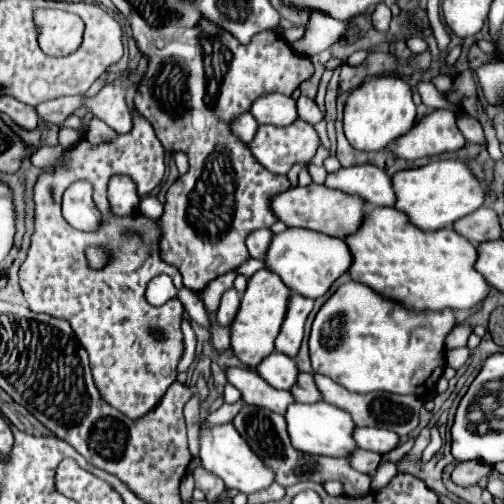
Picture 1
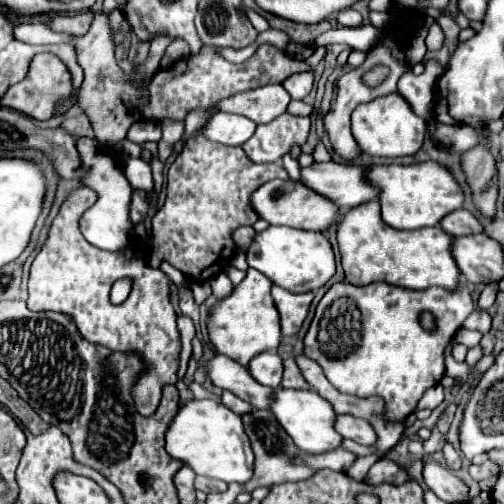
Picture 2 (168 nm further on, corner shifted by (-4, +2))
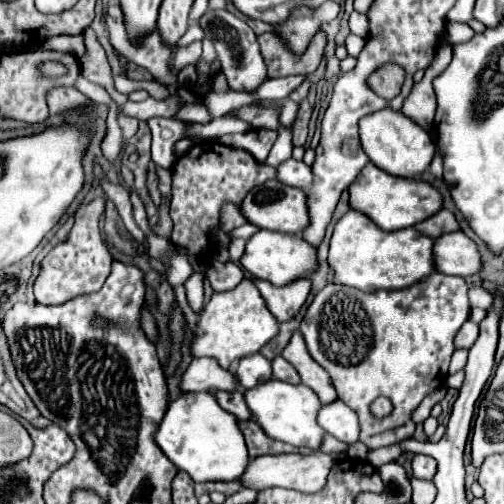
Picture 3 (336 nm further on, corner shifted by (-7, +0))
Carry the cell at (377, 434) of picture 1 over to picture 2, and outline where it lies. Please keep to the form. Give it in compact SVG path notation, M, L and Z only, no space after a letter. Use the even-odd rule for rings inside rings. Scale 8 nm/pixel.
M336 415L334 427L342 437L352 439L360 445L372 445L376 441L376 431L366 419L360 419L354 415Z

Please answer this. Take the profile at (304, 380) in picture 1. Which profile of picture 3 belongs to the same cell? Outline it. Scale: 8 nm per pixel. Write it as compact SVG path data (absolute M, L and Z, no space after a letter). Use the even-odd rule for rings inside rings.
M275 357L273 359L273 377L279 379L279 381L285 381L285 383L301 383L301 377L299 373L293 369L291 363L287 363L283 357Z

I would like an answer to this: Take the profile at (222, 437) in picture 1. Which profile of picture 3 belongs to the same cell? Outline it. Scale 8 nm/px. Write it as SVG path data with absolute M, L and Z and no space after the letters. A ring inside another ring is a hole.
M183 393L171 401L155 441L177 469L187 471L195 483L235 481L249 465L249 453L237 417L227 413L211 393Z

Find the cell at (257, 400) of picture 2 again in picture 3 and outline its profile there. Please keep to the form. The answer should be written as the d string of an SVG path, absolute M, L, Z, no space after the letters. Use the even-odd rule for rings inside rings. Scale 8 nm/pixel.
M209 357L193 359L189 369L183 375L181 381L183 391L235 391L239 385L235 385L235 377L231 377L229 369L223 369L217 361L211 361Z

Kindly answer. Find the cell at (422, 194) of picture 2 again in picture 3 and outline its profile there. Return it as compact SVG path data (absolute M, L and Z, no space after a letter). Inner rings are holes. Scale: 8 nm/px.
M367 163L363 171L359 173L357 181L349 187L349 203L351 209L357 209L371 217L373 223L377 223L383 231L397 231L415 227L419 221L425 221L427 217L433 217L443 207L443 195L437 187L433 187L429 181L423 179L407 179L407 177L395 177L383 169L379 169L373 163Z

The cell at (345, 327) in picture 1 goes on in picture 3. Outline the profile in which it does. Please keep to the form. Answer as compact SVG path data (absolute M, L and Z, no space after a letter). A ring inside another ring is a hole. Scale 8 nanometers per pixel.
M433 273L417 285L411 285L411 289L379 289L379 293L363 293L359 289L351 289L339 283L329 283L315 295L313 303L305 313L305 319L301 321L299 331L305 339L309 355L331 375L339 399L345 401L359 415L359 441L363 441L369 449L379 449L411 437L415 431L411 413L429 393L447 383L449 359L455 351L453 339L461 325L469 319L471 311L467 291L469 287L463 277ZM377 397L391 399L393 411L387 417L375 417L371 413L371 403Z

